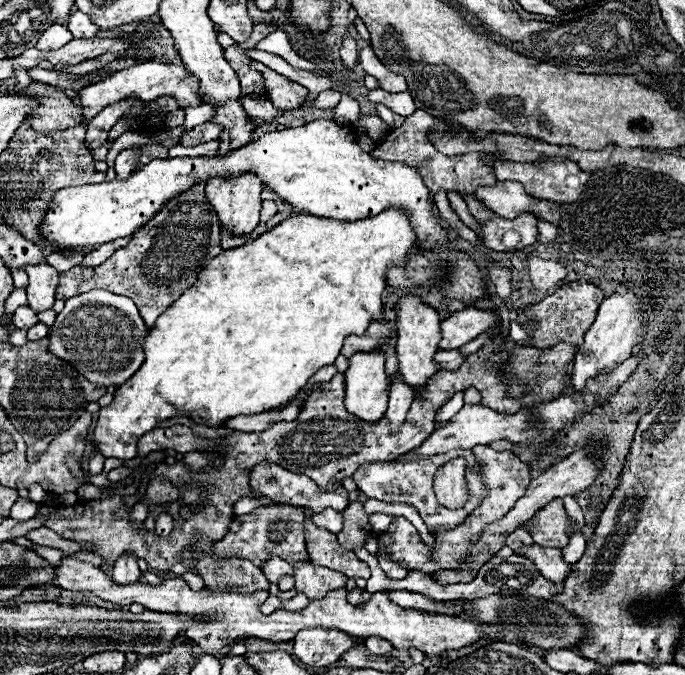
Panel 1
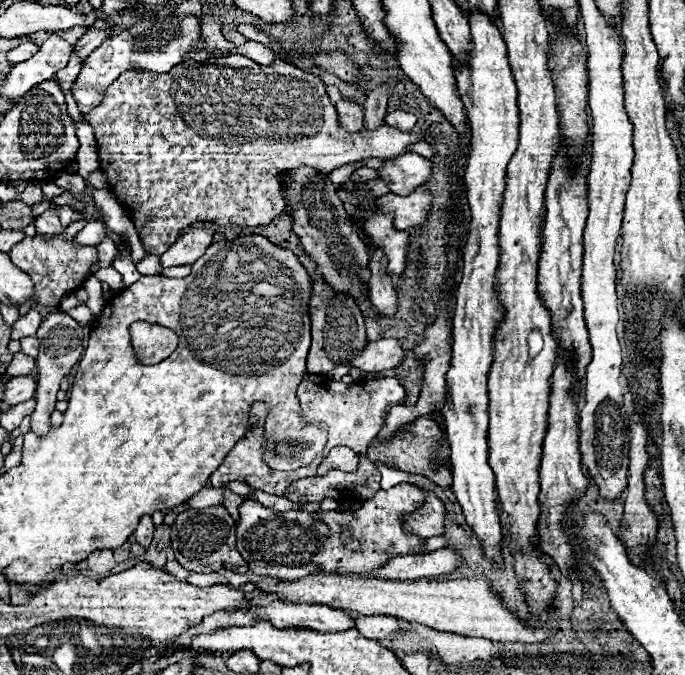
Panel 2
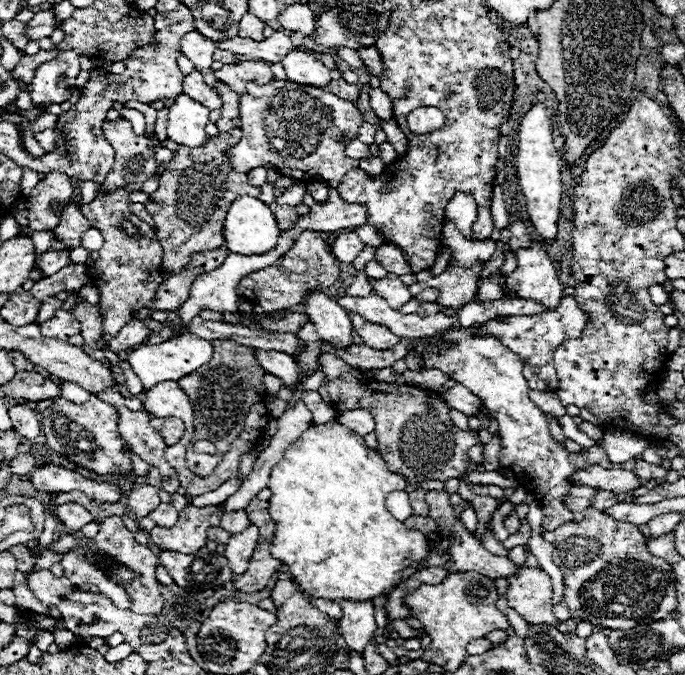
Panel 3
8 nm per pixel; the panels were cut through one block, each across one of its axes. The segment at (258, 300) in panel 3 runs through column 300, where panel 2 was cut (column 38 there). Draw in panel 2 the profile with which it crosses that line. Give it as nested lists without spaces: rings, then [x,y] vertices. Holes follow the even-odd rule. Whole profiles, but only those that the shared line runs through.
[[[64,234],[58,236],[24,236],[22,242],[14,244],[14,248],[10,250],[10,258],[12,262],[24,270],[26,274],[30,274],[30,278],[34,280],[34,296],[32,302],[34,304],[42,304],[42,306],[58,306],[60,300],[66,294],[72,294],[78,290],[78,286],[82,286],[84,280],[88,280],[90,276],[90,266],[98,262],[98,252],[92,246],[78,246],[74,248],[72,240],[64,240]]]

